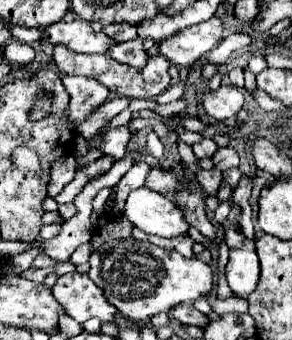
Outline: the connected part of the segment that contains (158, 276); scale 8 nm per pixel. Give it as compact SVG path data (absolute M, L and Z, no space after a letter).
M135 238L105 242L91 254L89 264L89 278L103 290L107 302L133 322L145 322L179 302L205 298L213 288L213 270L199 258L185 258L179 252L169 252Z

